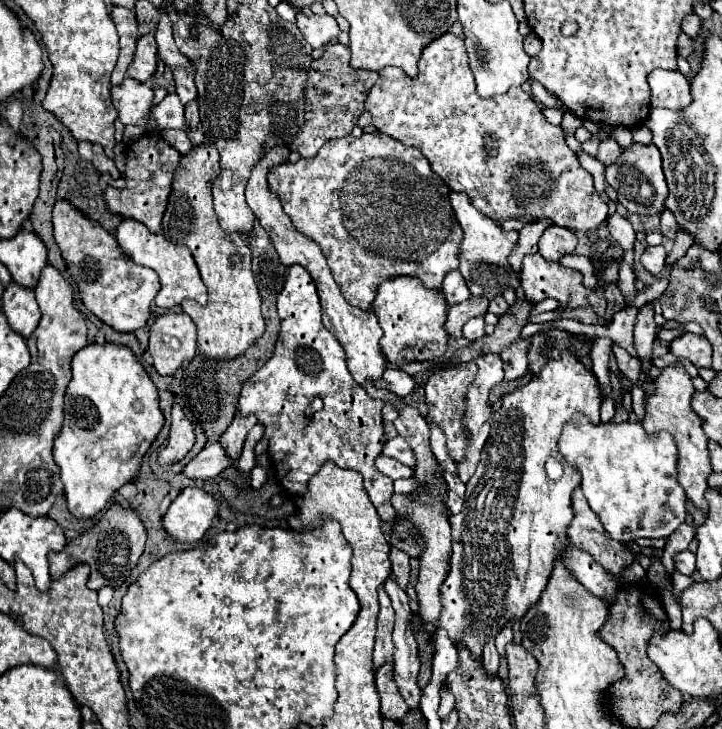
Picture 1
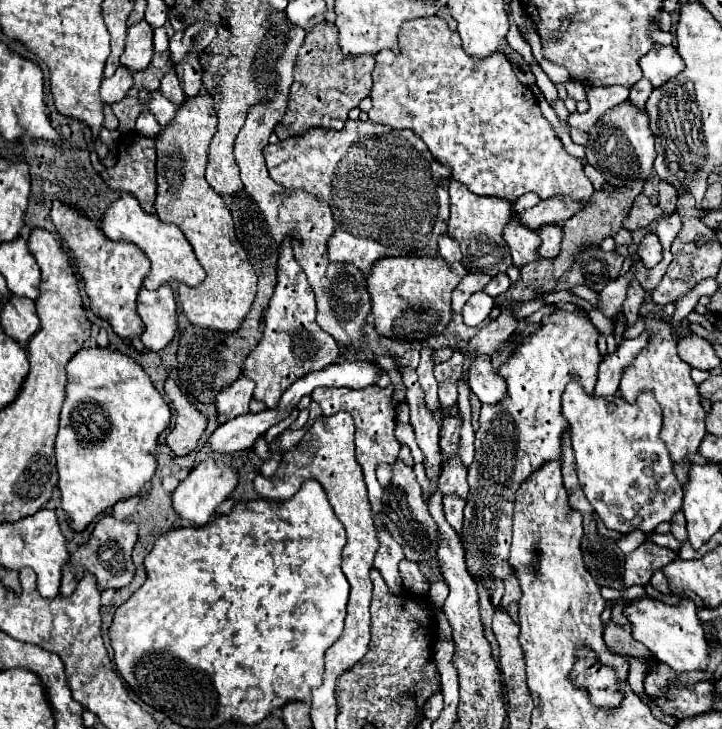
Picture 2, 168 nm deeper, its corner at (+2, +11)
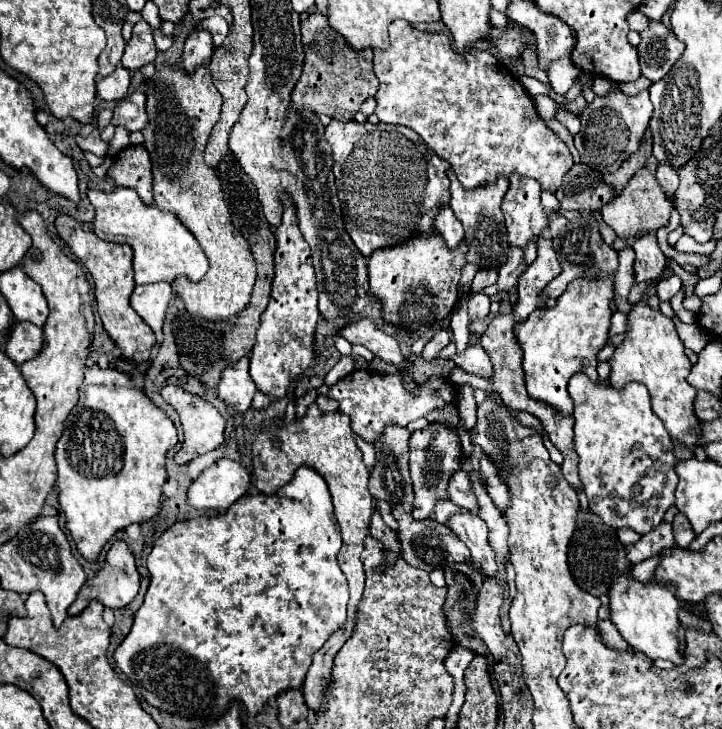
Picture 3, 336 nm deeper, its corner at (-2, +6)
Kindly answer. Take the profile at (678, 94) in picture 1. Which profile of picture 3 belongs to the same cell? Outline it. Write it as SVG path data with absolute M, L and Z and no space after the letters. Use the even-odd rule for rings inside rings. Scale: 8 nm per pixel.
M651 21L649 31L643 31L641 37L643 37L639 45L641 73L653 83L661 81L671 71L675 61L681 57L685 45L661 21Z

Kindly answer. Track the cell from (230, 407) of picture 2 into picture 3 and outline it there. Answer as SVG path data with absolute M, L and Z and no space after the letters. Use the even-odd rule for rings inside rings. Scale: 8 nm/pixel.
M249 357L239 359L235 365L223 371L217 391L219 391L219 399L239 413L245 413L251 407L257 387L249 377Z

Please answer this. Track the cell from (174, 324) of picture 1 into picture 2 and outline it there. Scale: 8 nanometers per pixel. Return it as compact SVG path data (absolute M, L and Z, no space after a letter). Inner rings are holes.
M165 284L157 290L139 290L137 314L145 324L141 336L145 348L159 352L163 350L177 332L177 304L173 290Z

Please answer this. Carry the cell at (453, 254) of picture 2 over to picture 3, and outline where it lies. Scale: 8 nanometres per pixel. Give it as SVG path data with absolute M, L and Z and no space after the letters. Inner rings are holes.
M449 207L441 209L441 215L435 217L435 229L447 241L449 249L455 249L455 245L459 245L459 241L463 241L463 227L459 225L459 221L455 219L455 215L451 213Z

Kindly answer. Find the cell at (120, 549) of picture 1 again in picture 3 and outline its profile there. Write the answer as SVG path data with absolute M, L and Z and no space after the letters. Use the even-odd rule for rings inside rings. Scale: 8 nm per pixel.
M115 541L111 545L111 549L107 551L107 555L105 555L103 569L99 569L95 573L95 577L89 579L81 587L81 591L77 595L77 601L69 607L69 615L79 615L89 605L91 599L99 599L105 607L111 607L111 609L125 607L125 605L129 605L135 599L135 595L139 591L139 583L141 583L141 575L139 575L137 567L135 567L135 555L133 555L131 547L125 541Z

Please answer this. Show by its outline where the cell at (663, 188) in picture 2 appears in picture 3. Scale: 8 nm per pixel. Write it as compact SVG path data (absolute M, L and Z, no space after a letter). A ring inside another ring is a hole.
M659 165L657 167L657 181L661 185L661 189L669 195L673 195L677 191L677 185L679 185L679 179L677 179L677 171L671 169L669 165Z

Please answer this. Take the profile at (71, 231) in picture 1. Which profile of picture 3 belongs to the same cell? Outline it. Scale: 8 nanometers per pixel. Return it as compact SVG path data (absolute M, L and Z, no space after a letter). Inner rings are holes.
M59 215L55 219L55 227L59 237L69 245L71 253L81 259L81 263L87 267L95 281L95 299L97 299L97 311L103 321L105 331L111 335L111 339L123 349L123 355L133 361L145 361L149 359L149 349L155 343L155 335L143 319L131 309L129 297L135 289L133 279L133 249L129 245L119 243L107 243L101 241L93 231L85 231L79 221L75 221L69 215Z

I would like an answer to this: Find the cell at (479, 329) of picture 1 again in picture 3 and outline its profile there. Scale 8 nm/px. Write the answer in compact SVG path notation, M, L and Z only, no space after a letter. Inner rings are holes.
M477 293L469 299L469 319L473 323L483 321L489 315L489 307L491 307L491 299L483 293Z

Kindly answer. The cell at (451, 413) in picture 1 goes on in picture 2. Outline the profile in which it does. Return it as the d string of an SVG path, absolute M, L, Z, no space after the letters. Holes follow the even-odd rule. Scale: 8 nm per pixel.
M455 352L447 362L435 366L435 378L439 382L439 400L443 408L449 408L457 402L457 380L463 372L463 354Z

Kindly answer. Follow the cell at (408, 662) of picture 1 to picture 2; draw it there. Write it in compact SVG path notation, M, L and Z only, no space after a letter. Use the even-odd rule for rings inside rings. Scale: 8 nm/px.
M379 528L377 538L379 538L379 550L375 554L373 566L383 574L391 592L399 594L399 592L403 592L403 586L401 586L401 576L399 576L397 564L403 560L403 548L391 538L387 528Z

